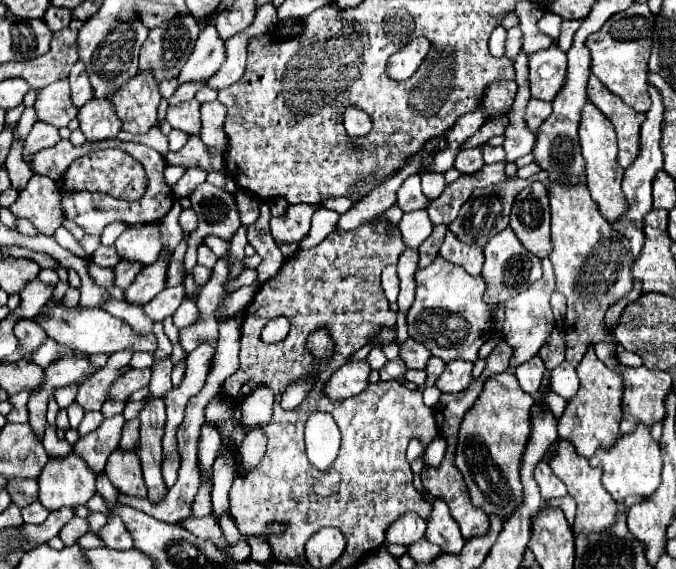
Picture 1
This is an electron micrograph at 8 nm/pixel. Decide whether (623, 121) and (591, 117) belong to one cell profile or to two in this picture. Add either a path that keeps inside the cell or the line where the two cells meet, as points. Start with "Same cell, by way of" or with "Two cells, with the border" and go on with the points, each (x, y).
Two cells, with the border (588, 101), (597, 110), (600, 110), (605, 115), (605, 118), (613, 124), (614, 133), (616, 133), (618, 140), (618, 161), (625, 169)

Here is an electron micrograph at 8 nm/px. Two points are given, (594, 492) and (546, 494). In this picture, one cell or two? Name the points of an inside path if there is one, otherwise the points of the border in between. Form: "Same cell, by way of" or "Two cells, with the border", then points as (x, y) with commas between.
Two cells, with the border (548, 462), (551, 465), (553, 472), (563, 481), (563, 484), (565, 484), (565, 486), (567, 487), (568, 493)

